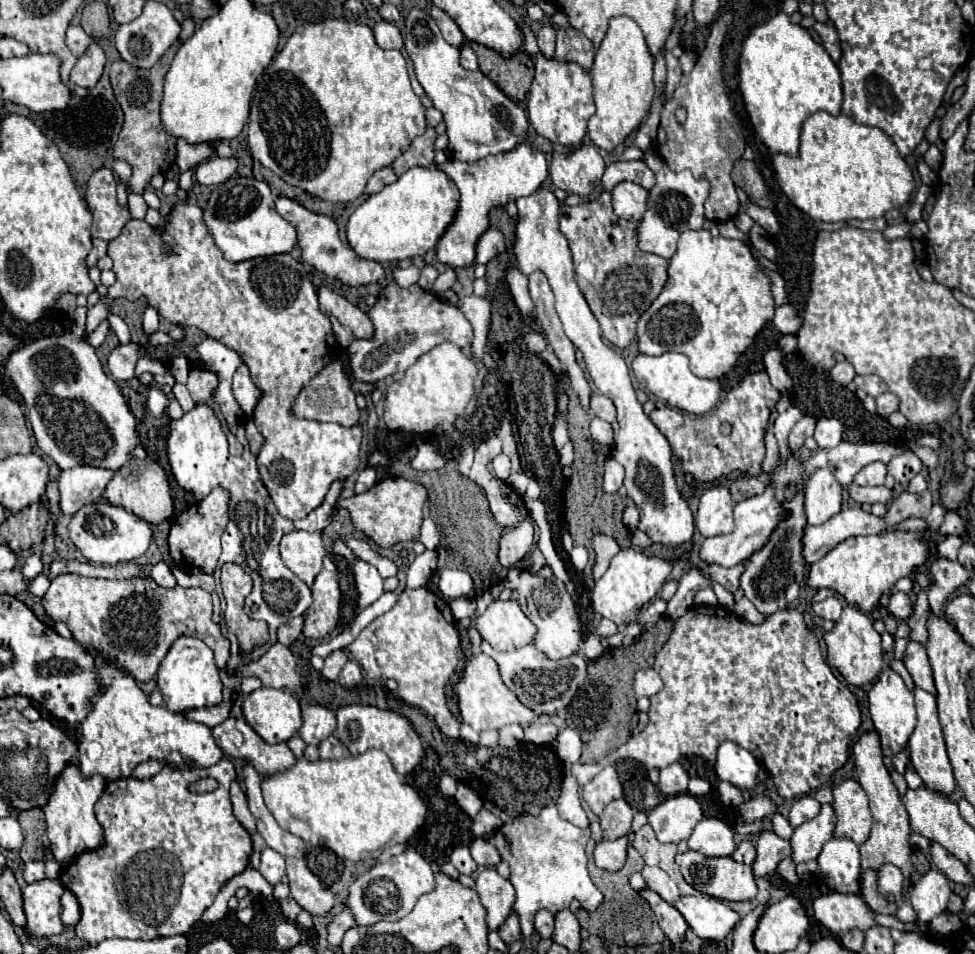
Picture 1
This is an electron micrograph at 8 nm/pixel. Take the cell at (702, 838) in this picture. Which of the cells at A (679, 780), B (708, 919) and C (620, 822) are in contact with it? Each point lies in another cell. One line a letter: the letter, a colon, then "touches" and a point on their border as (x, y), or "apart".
A: apart
B: apart
C: apart

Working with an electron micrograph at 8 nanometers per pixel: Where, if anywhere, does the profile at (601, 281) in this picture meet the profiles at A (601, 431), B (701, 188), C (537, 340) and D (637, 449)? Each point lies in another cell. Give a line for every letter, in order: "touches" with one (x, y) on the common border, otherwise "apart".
A: apart
B: touches (645, 250)
C: apart
D: touches (578, 285)

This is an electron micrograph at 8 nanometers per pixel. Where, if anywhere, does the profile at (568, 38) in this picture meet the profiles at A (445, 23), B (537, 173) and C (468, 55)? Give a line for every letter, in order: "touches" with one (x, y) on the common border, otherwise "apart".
A: apart
B: apart
C: apart

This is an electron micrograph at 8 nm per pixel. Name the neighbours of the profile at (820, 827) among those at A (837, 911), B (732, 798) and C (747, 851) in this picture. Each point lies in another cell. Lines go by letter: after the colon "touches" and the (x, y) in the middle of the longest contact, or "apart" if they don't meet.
A: apart
B: apart
C: apart

